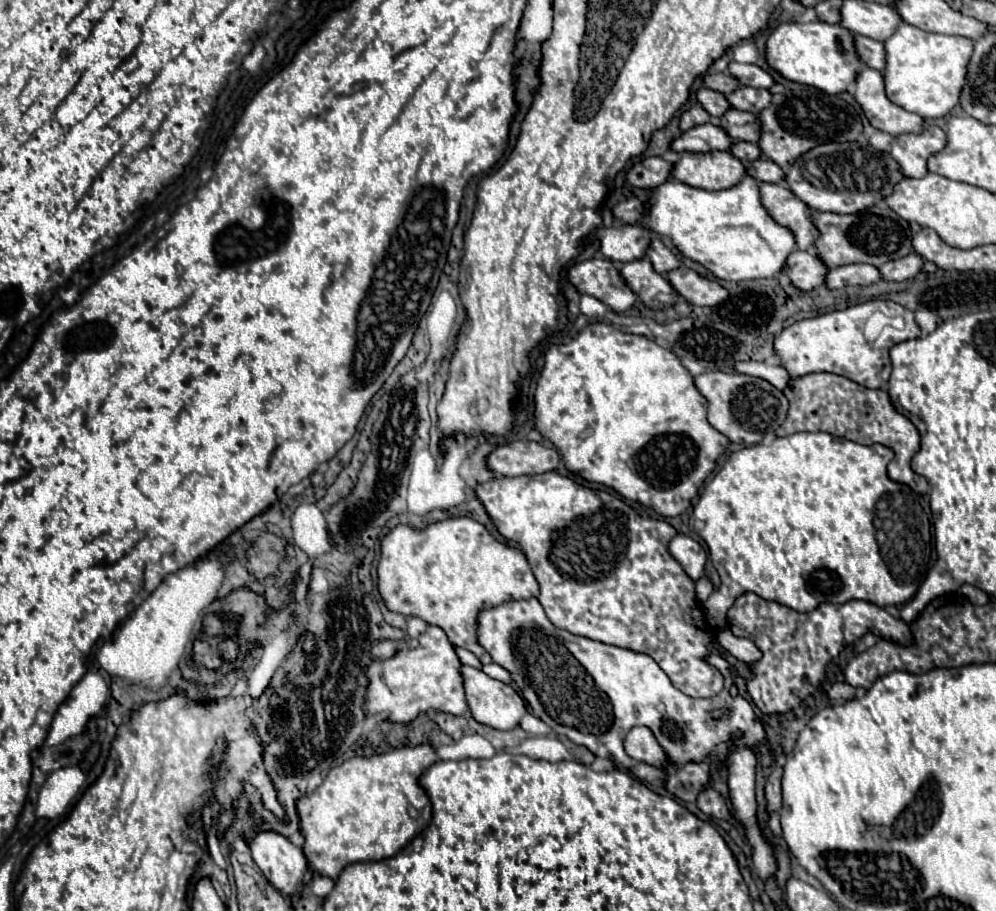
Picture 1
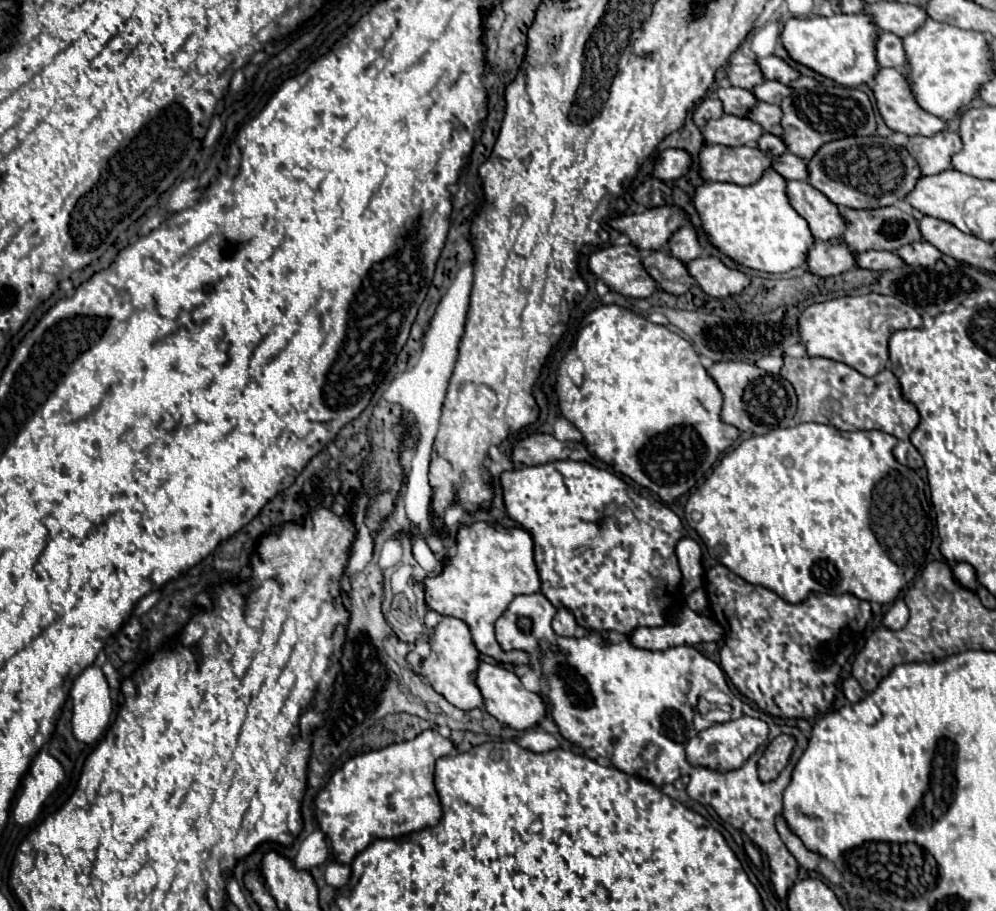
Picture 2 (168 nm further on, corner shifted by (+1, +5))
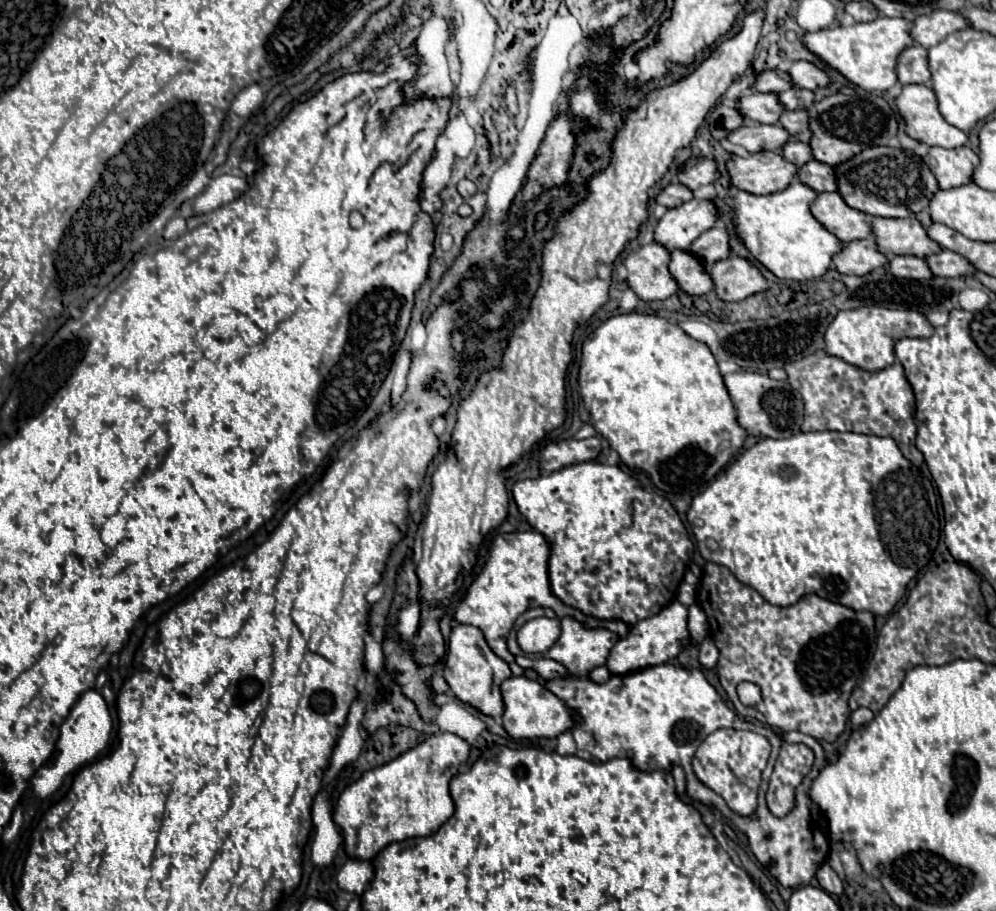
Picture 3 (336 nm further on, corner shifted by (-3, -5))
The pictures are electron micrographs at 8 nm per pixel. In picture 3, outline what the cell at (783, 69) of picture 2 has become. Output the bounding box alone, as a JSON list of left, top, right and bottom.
[788,62,830,90]

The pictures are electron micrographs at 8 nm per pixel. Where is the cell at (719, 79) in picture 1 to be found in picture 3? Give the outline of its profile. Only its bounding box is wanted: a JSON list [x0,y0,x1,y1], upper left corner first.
[752,70,792,94]

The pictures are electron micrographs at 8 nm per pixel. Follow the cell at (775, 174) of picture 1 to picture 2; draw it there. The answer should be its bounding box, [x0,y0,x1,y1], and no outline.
[774,152,808,180]

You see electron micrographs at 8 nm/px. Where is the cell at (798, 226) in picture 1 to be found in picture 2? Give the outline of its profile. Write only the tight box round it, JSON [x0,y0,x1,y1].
[788,182,846,240]

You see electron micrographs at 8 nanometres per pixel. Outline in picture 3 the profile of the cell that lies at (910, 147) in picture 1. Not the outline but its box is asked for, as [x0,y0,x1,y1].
[924,146,978,190]

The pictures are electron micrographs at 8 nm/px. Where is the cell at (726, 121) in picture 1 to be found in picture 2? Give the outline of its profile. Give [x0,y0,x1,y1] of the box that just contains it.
[748,102,784,136]

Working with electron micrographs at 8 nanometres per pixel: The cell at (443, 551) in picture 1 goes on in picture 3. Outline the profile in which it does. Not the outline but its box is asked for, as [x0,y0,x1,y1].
[454,530,628,664]

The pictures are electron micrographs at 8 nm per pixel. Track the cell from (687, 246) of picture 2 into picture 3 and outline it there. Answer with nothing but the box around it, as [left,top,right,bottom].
[688,228,730,264]

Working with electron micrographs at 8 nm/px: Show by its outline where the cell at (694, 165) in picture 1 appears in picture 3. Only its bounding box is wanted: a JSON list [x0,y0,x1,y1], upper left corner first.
[726,152,796,194]

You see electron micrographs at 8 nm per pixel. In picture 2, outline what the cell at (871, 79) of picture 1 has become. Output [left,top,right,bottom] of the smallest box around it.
[872,68,946,136]

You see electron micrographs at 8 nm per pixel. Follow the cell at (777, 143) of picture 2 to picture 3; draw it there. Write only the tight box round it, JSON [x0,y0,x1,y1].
[780,140,812,166]

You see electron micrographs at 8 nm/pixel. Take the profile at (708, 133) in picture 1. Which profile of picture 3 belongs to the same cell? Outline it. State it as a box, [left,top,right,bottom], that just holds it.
[728,124,790,152]

